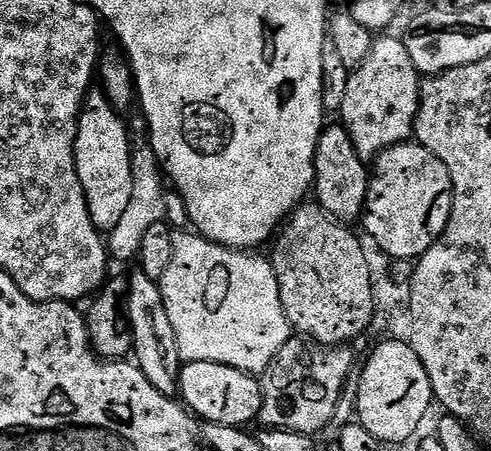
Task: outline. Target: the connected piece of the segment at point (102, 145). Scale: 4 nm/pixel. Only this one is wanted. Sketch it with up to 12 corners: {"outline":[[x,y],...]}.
{"outline":[[104,92],[85,98],[75,153],[93,221],[116,227],[135,145]]}

